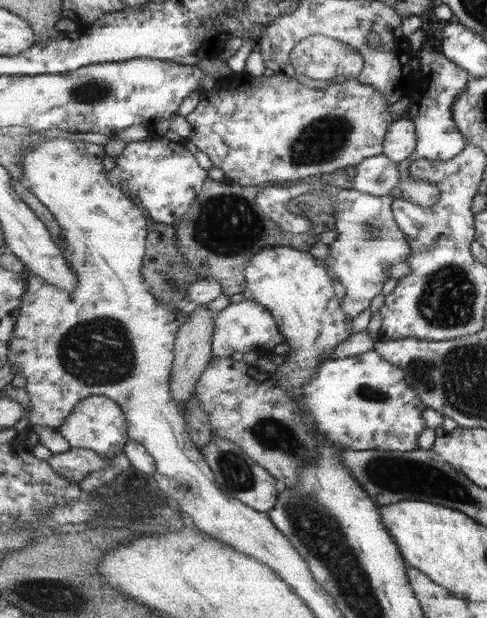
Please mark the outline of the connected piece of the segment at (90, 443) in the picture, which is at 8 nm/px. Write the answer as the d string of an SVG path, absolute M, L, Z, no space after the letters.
M94 395L81 400L64 425L58 428L73 447L97 450L100 454L114 457L125 450L129 437L129 420L125 410L113 398Z

